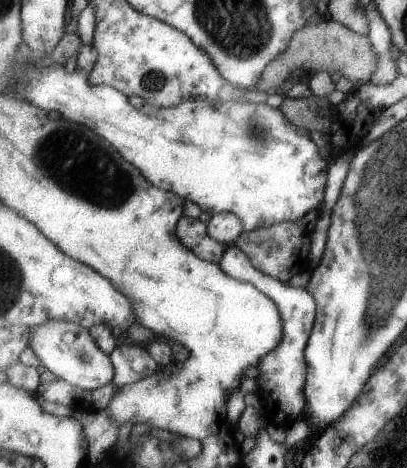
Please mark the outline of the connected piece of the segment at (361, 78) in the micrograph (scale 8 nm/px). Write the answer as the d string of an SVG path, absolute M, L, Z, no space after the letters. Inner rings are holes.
M329 18L324 22L308 24L306 28L302 28L292 41L290 50L284 52L284 56L278 56L268 66L258 88L260 91L272 88L280 90L282 84L290 80L292 74L298 70L308 70L311 74L324 71L332 74L341 72L354 86L362 86L372 83L378 70L378 54L374 50L370 36L360 34L342 22Z

